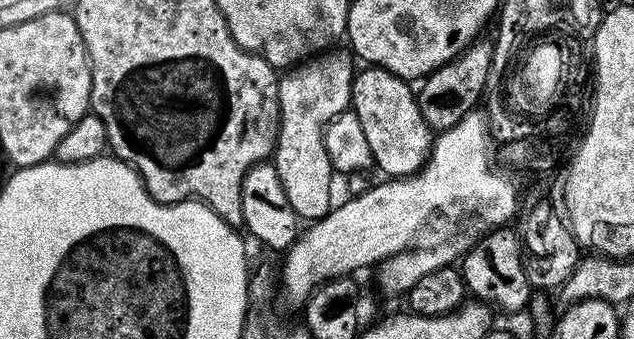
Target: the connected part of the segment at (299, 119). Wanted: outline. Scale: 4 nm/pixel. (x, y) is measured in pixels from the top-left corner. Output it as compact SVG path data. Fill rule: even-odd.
M330 48L294 65L288 72L280 75L277 84L277 99L281 102L281 125L275 147L275 165L283 184L283 192L287 192L287 201L301 220L322 218L329 213L335 202L335 171L328 159L327 148L324 147L324 132L325 126L337 114L350 109L355 73L350 51L337 49Z

